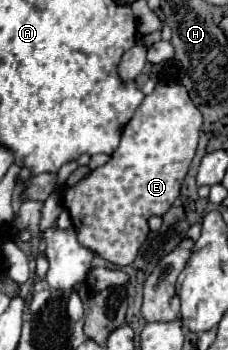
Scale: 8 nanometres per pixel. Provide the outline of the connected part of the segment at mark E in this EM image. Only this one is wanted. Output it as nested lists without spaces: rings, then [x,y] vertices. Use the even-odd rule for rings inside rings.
[[[179,83],[157,85],[155,91],[143,99],[143,103],[129,119],[129,123],[123,127],[121,143],[111,155],[111,159],[103,167],[97,167],[89,177],[81,179],[75,187],[63,189],[61,199],[71,213],[71,221],[73,227],[77,229],[79,243],[115,265],[129,265],[137,257],[137,251],[149,233],[147,219],[151,215],[167,213],[173,201],[177,199],[181,183],[187,175],[187,169],[197,149],[201,123],[203,117],[189,99],[189,93],[183,85]]]

